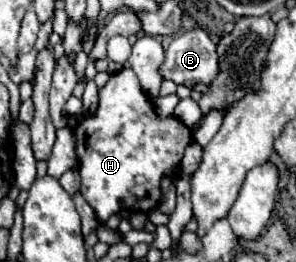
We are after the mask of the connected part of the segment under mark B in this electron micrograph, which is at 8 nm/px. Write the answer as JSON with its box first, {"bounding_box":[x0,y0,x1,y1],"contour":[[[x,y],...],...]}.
{"bounding_box":[159,29,217,85],"contour":[[[203,29],[177,35],[165,51],[165,61],[159,67],[159,75],[177,85],[209,85],[217,77],[215,43]]]}

